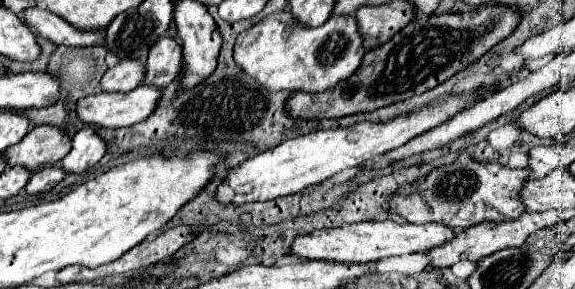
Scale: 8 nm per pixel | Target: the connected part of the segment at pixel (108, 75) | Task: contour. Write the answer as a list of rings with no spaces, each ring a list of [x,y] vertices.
[[[123,59],[115,67],[107,69],[101,85],[103,91],[131,91],[145,79],[145,65],[137,59]]]

